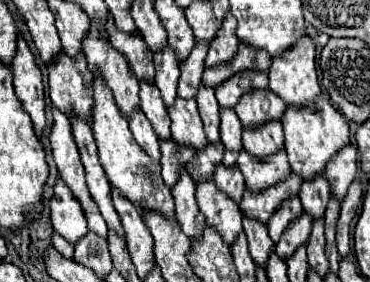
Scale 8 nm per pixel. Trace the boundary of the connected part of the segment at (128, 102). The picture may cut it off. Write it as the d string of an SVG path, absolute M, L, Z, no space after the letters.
M92 24L88 36L82 42L88 68L94 76L100 76L102 82L112 90L118 110L128 118L130 112L140 110L138 104L138 80L128 68L128 62L118 54L110 42L98 38L98 26Z

